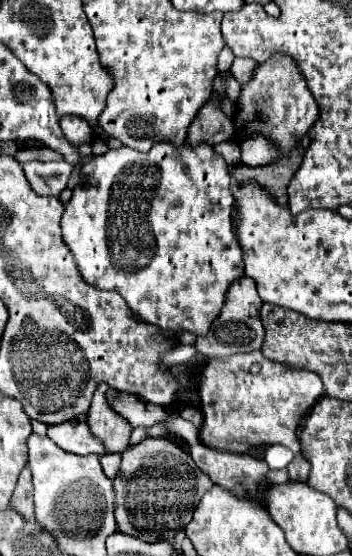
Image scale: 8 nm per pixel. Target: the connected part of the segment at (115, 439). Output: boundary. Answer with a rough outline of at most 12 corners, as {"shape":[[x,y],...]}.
{"shape":[[99,384],[87,412],[93,436],[105,452],[121,454],[133,426],[107,402]]}

